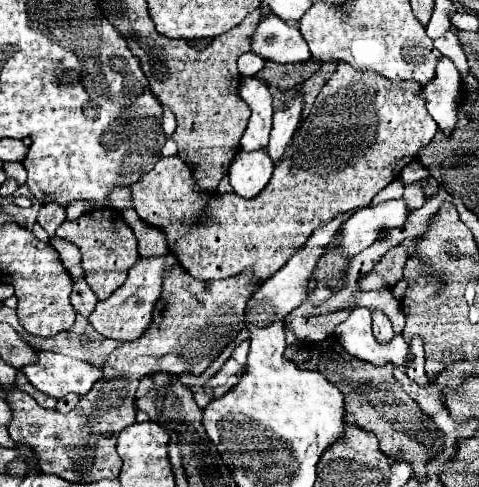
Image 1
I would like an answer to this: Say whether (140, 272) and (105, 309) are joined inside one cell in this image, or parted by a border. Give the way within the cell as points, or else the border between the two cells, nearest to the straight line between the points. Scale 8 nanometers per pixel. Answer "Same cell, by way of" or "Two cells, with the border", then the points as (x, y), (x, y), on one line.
Same cell, by way of (125, 294)

